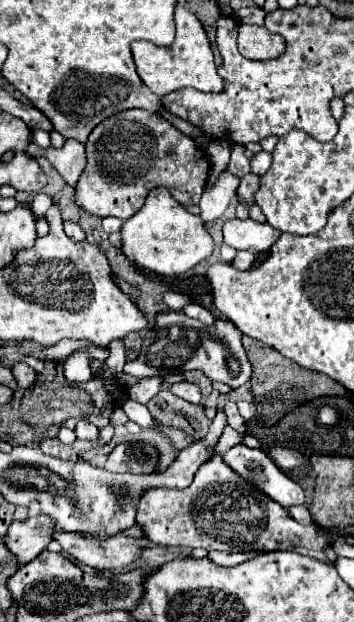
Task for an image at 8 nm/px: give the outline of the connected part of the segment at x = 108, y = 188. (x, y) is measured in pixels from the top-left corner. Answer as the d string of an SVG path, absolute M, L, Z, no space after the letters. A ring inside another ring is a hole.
M127 109L105 119L91 131L85 147L87 167L75 185L73 199L83 211L97 217L117 217L121 221L133 217L155 187L169 189L181 205L197 205L209 177L205 151L169 121L145 109ZM171 143L177 147L175 157L165 153Z

